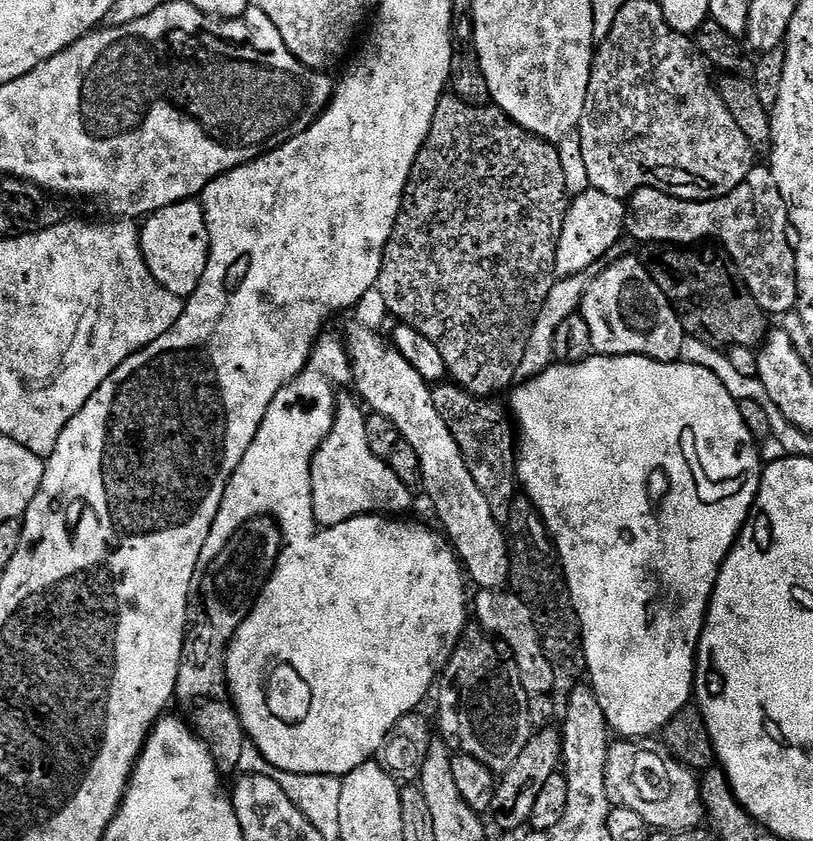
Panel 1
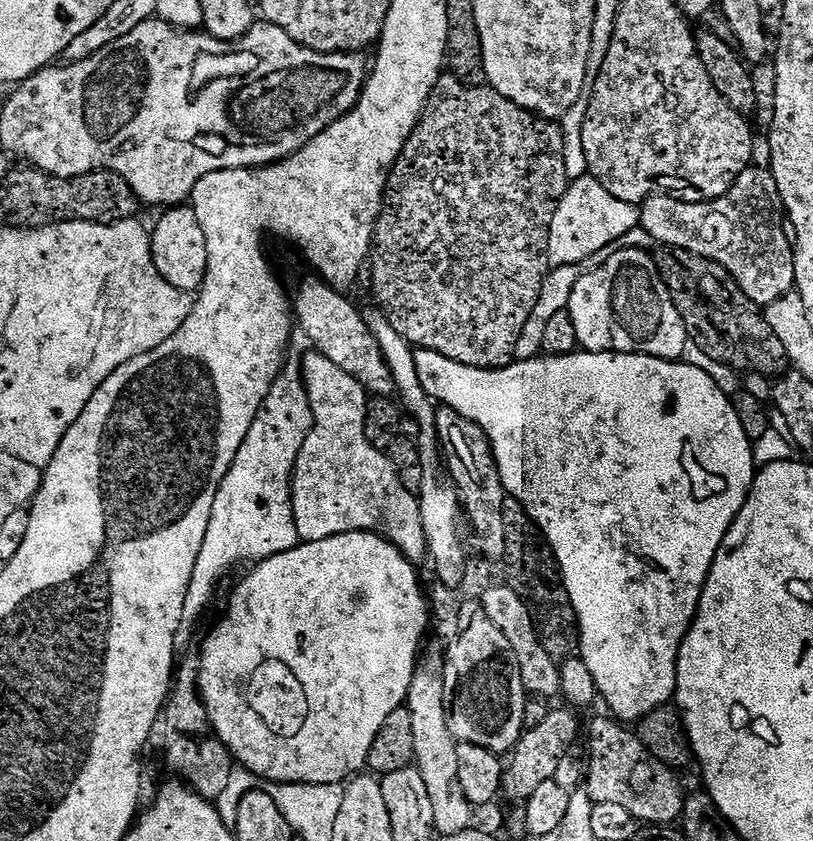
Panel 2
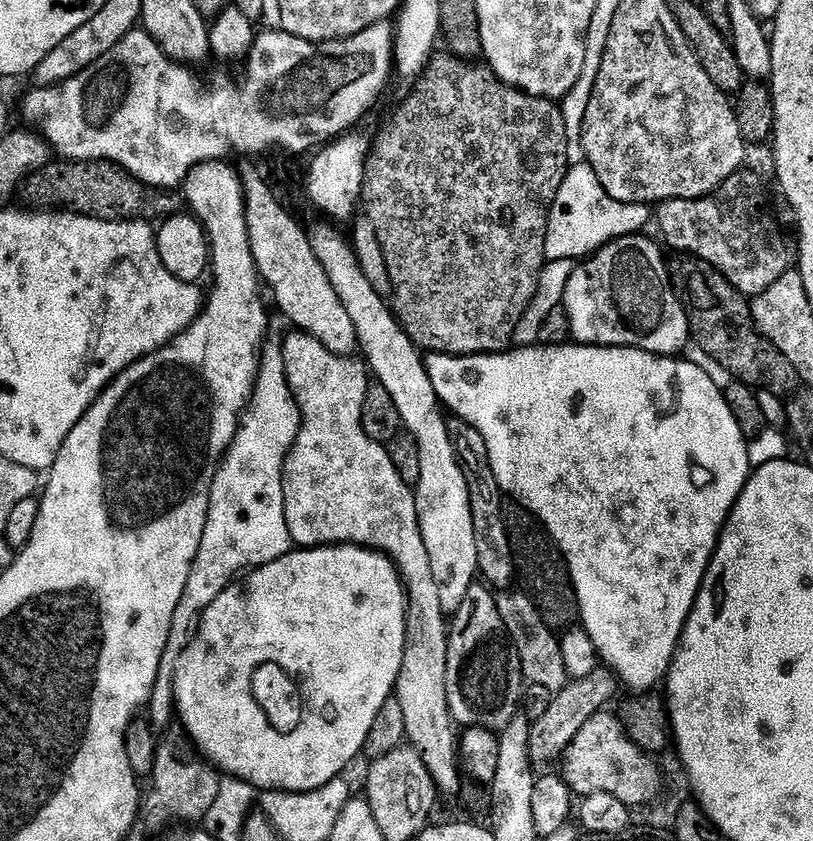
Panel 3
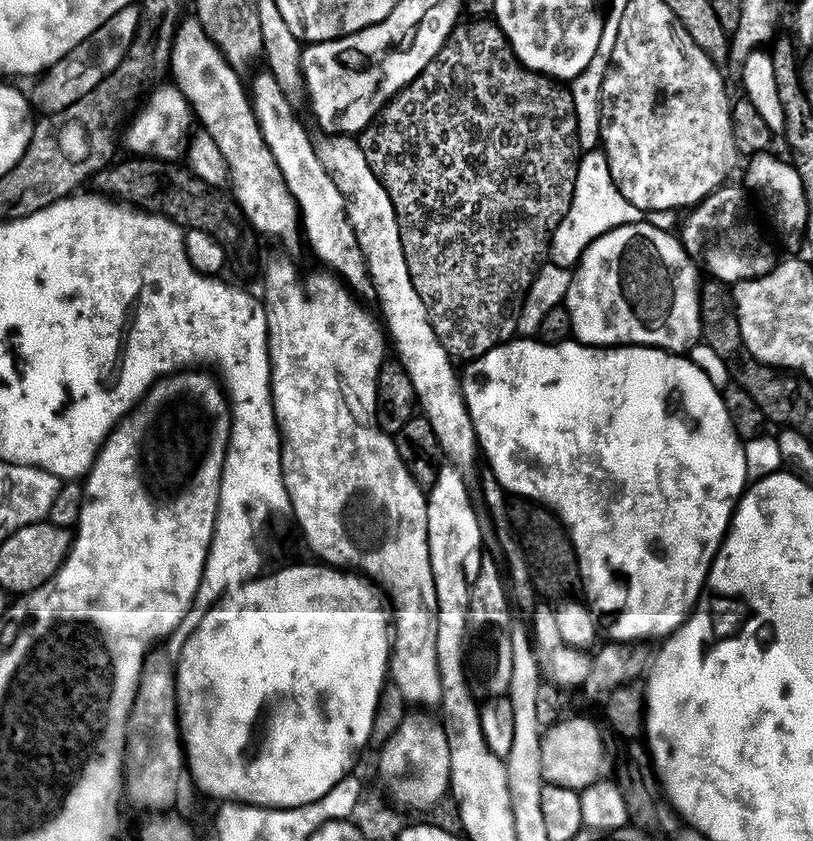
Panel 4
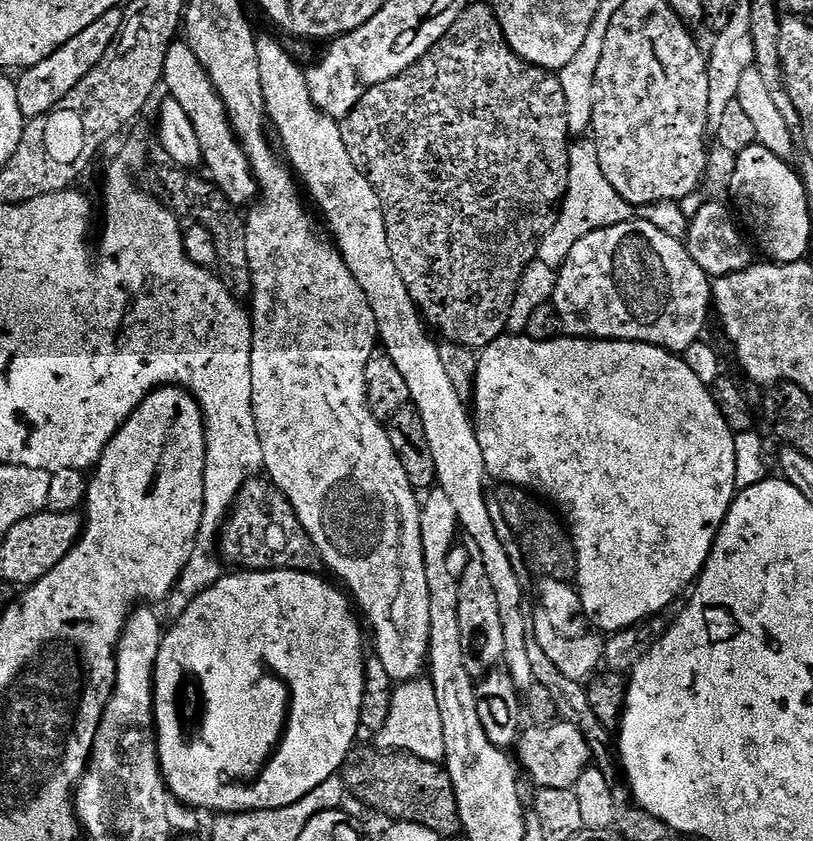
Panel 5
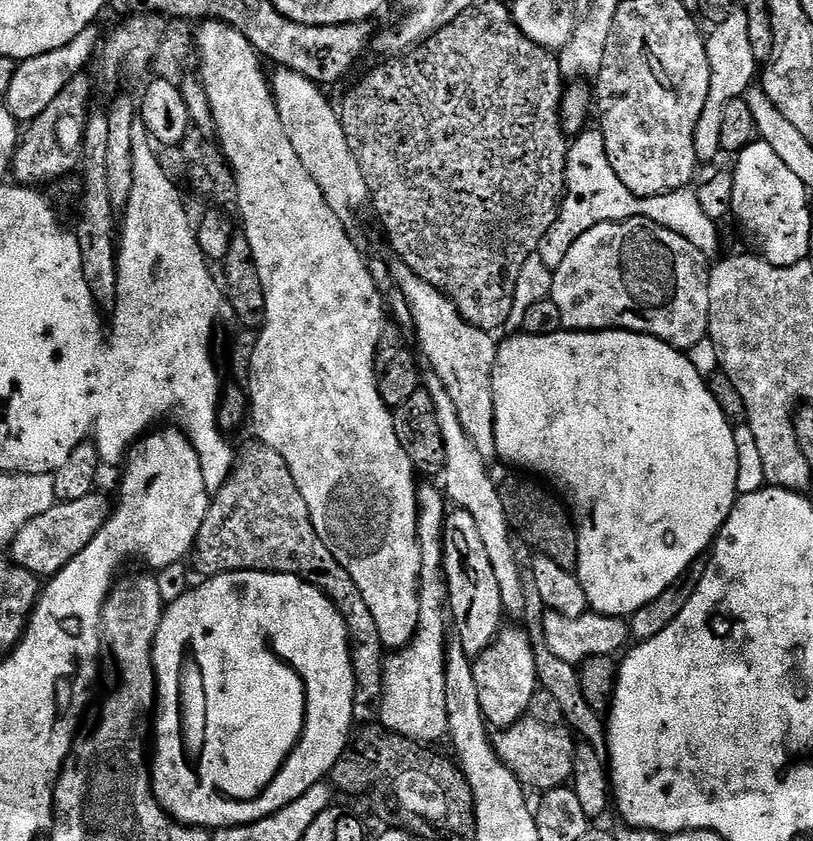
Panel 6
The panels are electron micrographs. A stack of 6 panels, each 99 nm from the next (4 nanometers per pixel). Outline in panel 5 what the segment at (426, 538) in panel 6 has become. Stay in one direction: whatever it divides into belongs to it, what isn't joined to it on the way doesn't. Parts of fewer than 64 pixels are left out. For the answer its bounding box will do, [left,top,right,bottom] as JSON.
[374,678,444,763]

